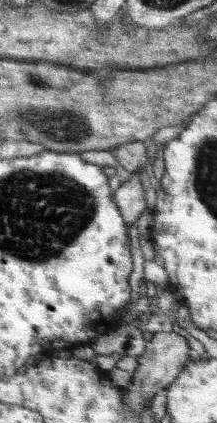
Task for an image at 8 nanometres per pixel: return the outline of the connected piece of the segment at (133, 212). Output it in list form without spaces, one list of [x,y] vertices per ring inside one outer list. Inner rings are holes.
[[[141,168],[131,172],[129,180],[122,183],[113,194],[113,197],[116,197],[116,204],[120,208],[120,213],[123,214],[124,221],[129,227],[148,209],[145,202],[145,190],[139,177],[139,170]]]

